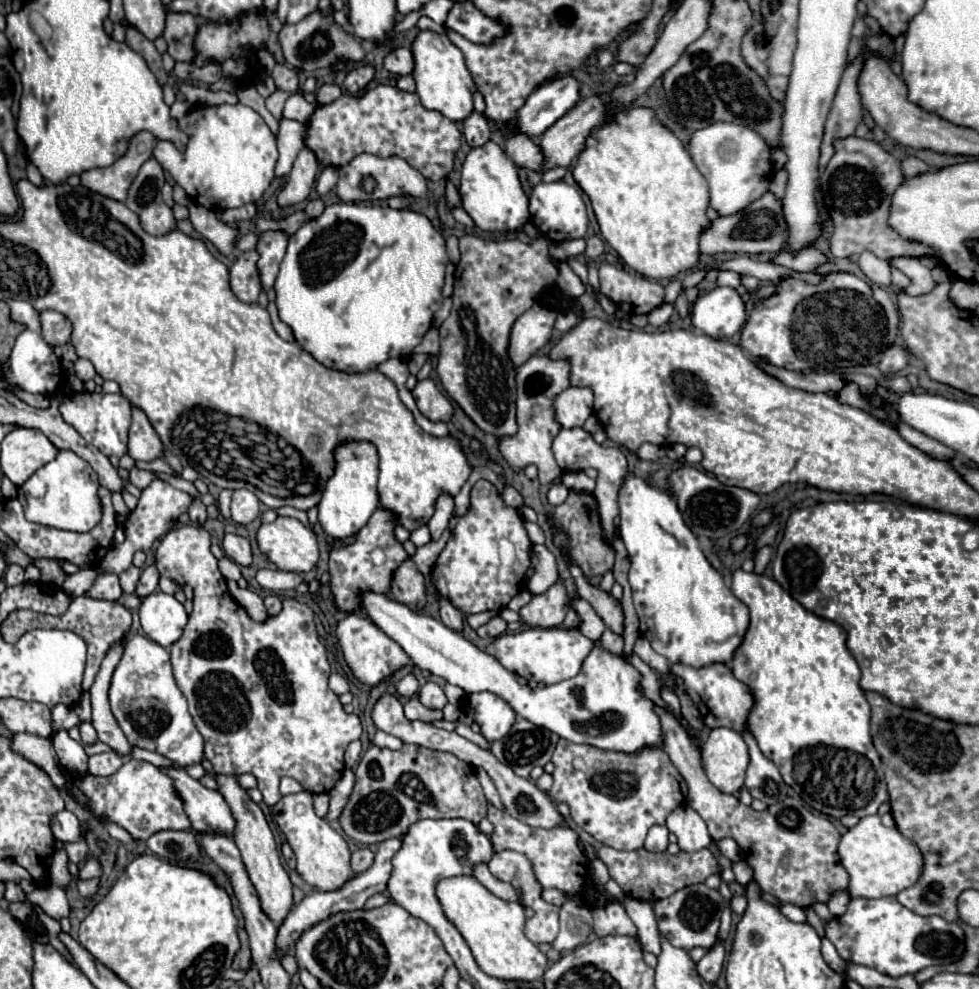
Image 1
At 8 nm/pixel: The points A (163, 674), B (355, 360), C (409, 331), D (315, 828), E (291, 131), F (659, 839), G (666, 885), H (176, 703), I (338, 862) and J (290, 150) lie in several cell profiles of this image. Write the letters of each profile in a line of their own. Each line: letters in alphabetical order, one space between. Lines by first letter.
A H
B C
D I
E J
F
G

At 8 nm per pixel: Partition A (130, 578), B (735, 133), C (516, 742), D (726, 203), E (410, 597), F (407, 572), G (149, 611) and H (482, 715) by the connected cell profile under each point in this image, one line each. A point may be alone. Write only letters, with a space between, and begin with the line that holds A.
A
B D
C
E F
G
H

